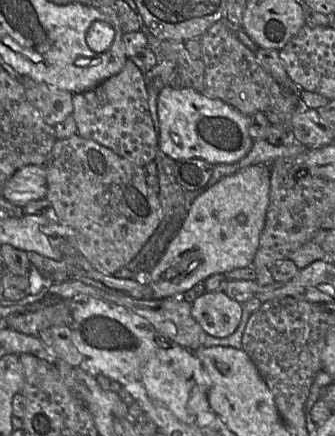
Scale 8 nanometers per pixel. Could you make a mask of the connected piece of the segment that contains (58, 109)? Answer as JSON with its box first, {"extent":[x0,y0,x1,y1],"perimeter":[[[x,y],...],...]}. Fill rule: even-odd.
{"extent":[19,77,73,127],"perimeter":[[[19,77],[29,102],[40,112],[46,124],[55,127],[73,112],[73,94],[52,85]]]}

